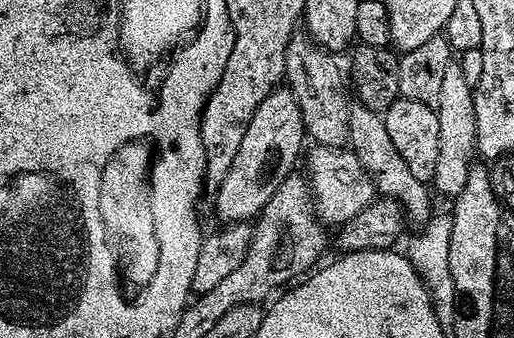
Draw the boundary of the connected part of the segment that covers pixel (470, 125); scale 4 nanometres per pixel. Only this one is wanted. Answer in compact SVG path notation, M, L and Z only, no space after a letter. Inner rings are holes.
M457 60L451 61L444 71L440 85L438 100L435 103L440 129L437 167L432 178L432 185L448 198L454 198L465 186L468 172L472 169L472 156L475 156L476 140L476 110L474 89L465 80L461 66ZM436 186L436 188L435 188Z

